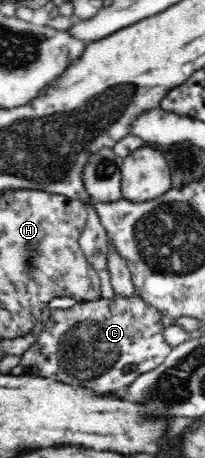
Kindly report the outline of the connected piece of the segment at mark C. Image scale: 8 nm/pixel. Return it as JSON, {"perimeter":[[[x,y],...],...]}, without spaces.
{"perimeter":[[[120,296],[114,298],[77,302],[67,309],[53,308],[50,316],[44,323],[37,341],[22,355],[20,365],[24,373],[45,377],[61,377],[61,380],[69,379],[71,385],[93,389],[97,393],[109,393],[109,391],[121,391],[133,383],[139,375],[153,371],[164,362],[173,346],[169,346],[164,339],[164,326],[161,324],[163,317],[159,310],[149,306],[141,296]]]}

